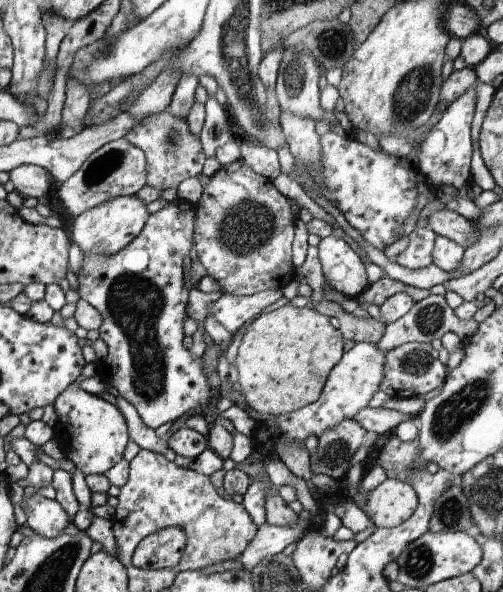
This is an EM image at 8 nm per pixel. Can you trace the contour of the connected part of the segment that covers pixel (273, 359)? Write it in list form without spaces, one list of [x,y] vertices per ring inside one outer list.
[[[288,304],[262,313],[247,326],[235,364],[237,384],[249,407],[277,416],[296,411],[322,395],[329,373],[344,353],[345,338],[329,319],[311,306]]]

